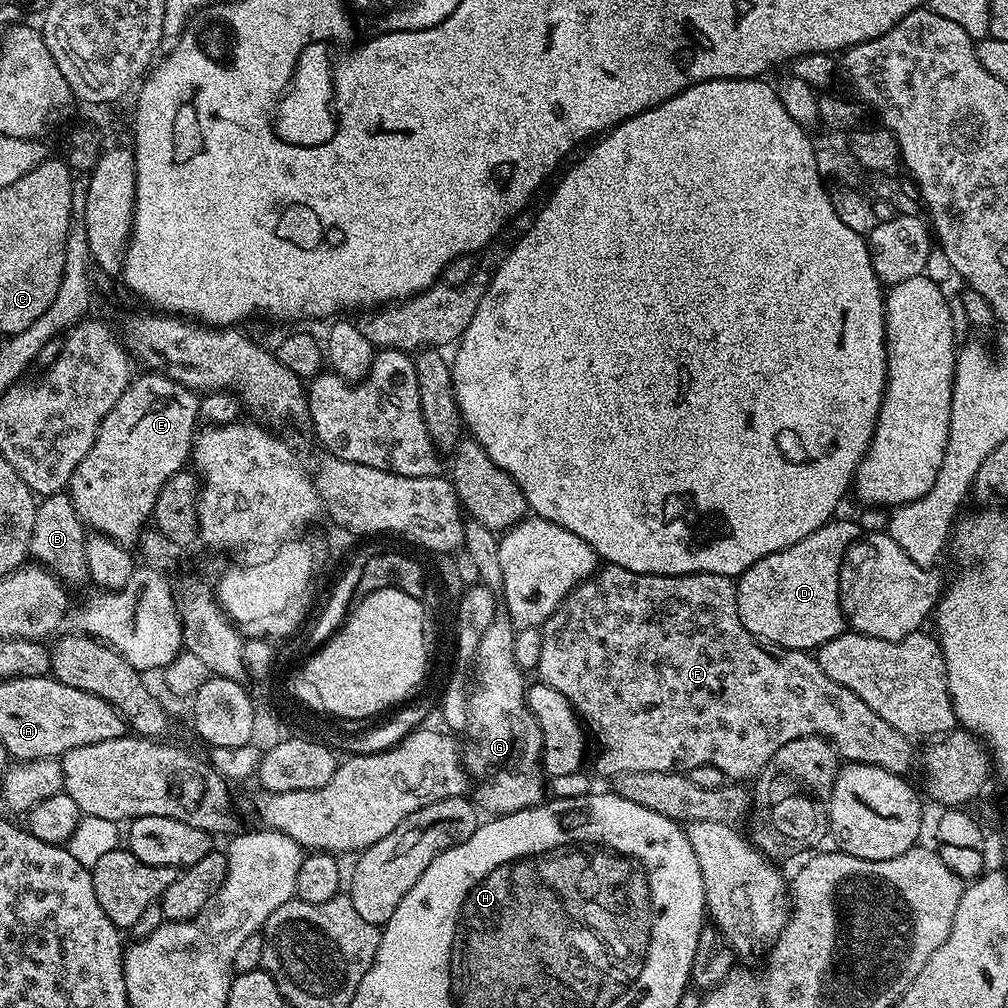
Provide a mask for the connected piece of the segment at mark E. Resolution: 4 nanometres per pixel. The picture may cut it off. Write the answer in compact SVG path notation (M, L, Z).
M149 371L144 375L148 376L137 375L133 379L122 398L118 398L114 410L106 414L94 446L90 446L90 454L78 462L78 470L74 470L72 481L66 489L83 525L125 546L135 545L139 541L146 528L144 523L149 523L154 502L158 502L162 486L189 463L200 420L200 396L197 393L159 372Z

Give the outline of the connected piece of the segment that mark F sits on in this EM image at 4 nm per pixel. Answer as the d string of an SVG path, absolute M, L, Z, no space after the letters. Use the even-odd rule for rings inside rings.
M605 563L579 584L561 602L558 610L554 610L554 614L550 614L548 621L540 628L540 641L542 654L538 654L535 675L540 675L537 676L539 683L554 686L558 694L565 696L576 709L585 729L591 735L592 732L596 735L596 744L600 747L600 753L596 756L596 772L600 776L615 778L622 774L639 772L674 772L696 768L699 764L713 764L718 766L718 770L722 770L722 774L729 781L748 782L748 779L751 781L759 777L770 758L774 758L774 754L782 750L786 742L794 742L794 738L807 736L821 736L822 739L829 740L837 753L853 764L882 766L882 770L890 770L902 777L907 777L912 768L913 741L894 730L890 722L878 718L878 714L874 714L874 710L870 710L870 706L866 706L866 702L862 702L858 694L846 690L846 686L838 686L838 682L822 674L822 666L818 666L815 655L793 648L779 648L776 644L767 645L752 636L746 626L742 626L742 618L738 618L733 577L709 572L691 572L685 576L655 576L631 572L622 566Z

